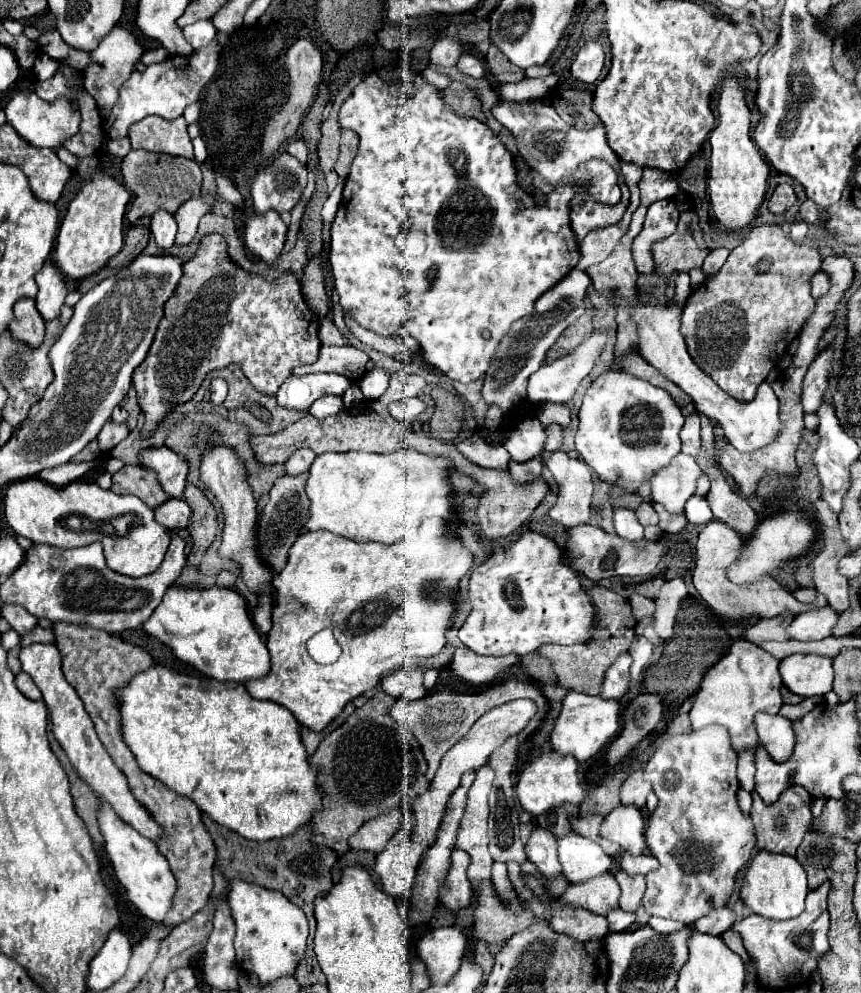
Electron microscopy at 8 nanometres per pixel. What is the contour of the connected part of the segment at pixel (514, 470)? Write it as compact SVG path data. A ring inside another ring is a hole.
M542 455L526 461L526 463L516 463L516 461L510 461L508 465L512 477L516 477L518 483L526 483L526 481L532 481L540 475L542 471Z

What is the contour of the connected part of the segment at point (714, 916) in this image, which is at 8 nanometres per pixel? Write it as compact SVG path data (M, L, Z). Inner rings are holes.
M722 907L722 909L714 909L710 911L706 917L698 919L694 923L694 927L700 933L708 933L708 935L722 935L726 929L730 929L730 925L736 921L736 915L732 909Z

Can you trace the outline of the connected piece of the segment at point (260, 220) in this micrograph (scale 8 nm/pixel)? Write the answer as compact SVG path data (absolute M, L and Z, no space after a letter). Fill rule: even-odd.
M270 211L264 215L258 213L248 213L246 215L246 231L244 231L244 243L254 253L260 257L264 263L276 263L280 257L282 245L286 239L286 223L280 219L278 213Z

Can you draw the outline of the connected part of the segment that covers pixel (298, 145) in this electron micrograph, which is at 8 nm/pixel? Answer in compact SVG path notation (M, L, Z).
M290 139L290 141L286 141L286 143L282 145L282 149L284 149L286 153L294 155L298 161L302 161L302 163L306 165L308 149L306 149L306 145L304 145L304 141L302 141L302 139Z

